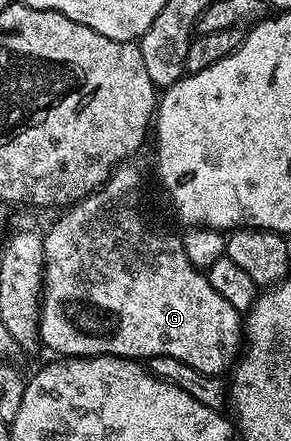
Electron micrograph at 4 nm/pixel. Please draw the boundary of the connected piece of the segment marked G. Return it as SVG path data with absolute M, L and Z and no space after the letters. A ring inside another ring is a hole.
M121 164L113 170L111 176L105 180L104 185L99 190L95 190L92 194L87 194L80 202L75 202L74 205L67 207L56 218L56 223L44 234L44 284L40 296L40 342L43 345L48 345L53 350L53 355L56 356L91 356L94 354L113 354L116 358L131 358L133 360L147 360L154 356L174 356L174 360L182 360L182 364L190 364L190 368L194 368L203 374L223 375L235 363L238 355L242 350L242 314L241 311L234 309L227 300L222 300L222 296L218 296L218 292L214 292L214 288L210 288L210 280L205 271L198 269L194 264L190 264L190 260L186 256L186 248L182 248L182 240L180 234L174 232L171 234L168 230L159 230L156 226L151 226L144 219L144 210L140 207L140 189L144 186L144 174L138 167L133 164Z

